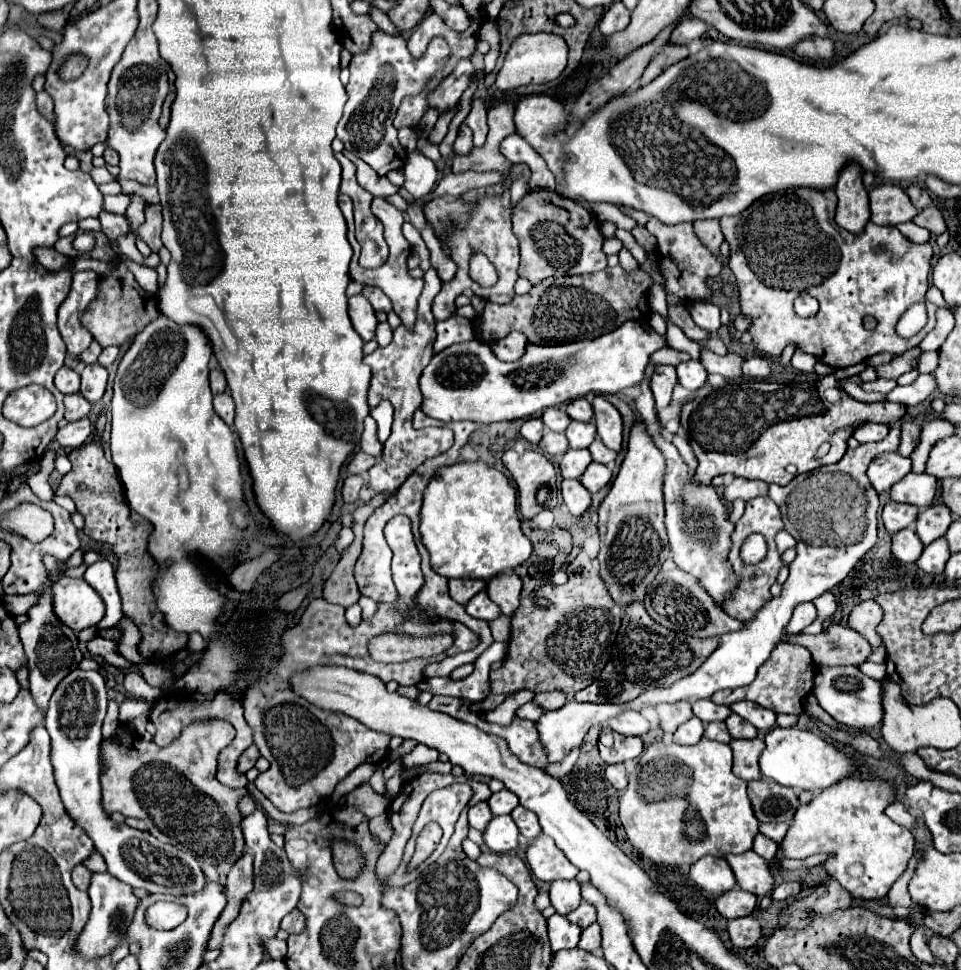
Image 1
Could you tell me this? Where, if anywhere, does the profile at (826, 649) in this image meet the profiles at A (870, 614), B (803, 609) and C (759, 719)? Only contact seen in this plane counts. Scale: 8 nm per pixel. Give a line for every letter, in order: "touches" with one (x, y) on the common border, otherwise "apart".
A: touches (861, 635)
B: touches (793, 636)
C: apart

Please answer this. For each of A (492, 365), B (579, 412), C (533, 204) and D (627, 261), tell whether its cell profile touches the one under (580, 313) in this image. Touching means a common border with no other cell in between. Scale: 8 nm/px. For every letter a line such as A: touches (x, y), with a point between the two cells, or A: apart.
A: touches (590, 338)
B: apart
C: touches (569, 275)
D: touches (625, 270)

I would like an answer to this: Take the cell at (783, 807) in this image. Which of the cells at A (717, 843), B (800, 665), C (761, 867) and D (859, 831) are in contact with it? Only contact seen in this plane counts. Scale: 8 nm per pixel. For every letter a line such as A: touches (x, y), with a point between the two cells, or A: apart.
A: touches (751, 804)
B: apart
C: apart
D: touches (795, 813)

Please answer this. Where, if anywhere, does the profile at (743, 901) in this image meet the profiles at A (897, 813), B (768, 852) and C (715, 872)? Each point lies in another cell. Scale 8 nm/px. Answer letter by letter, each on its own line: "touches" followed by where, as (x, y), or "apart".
A: apart
B: apart
C: touches (725, 892)

